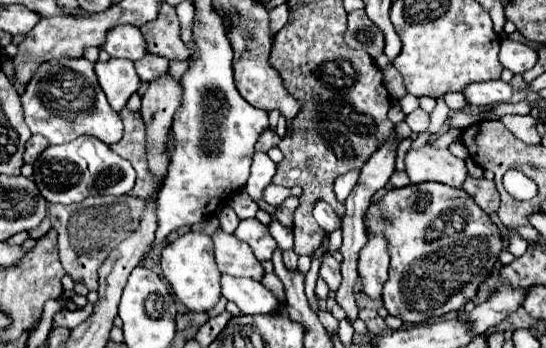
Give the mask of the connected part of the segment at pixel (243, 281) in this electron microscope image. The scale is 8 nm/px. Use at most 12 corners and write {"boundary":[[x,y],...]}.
{"boundary":[[221,274],[221,294],[241,314],[269,314],[279,300],[257,280]]}

